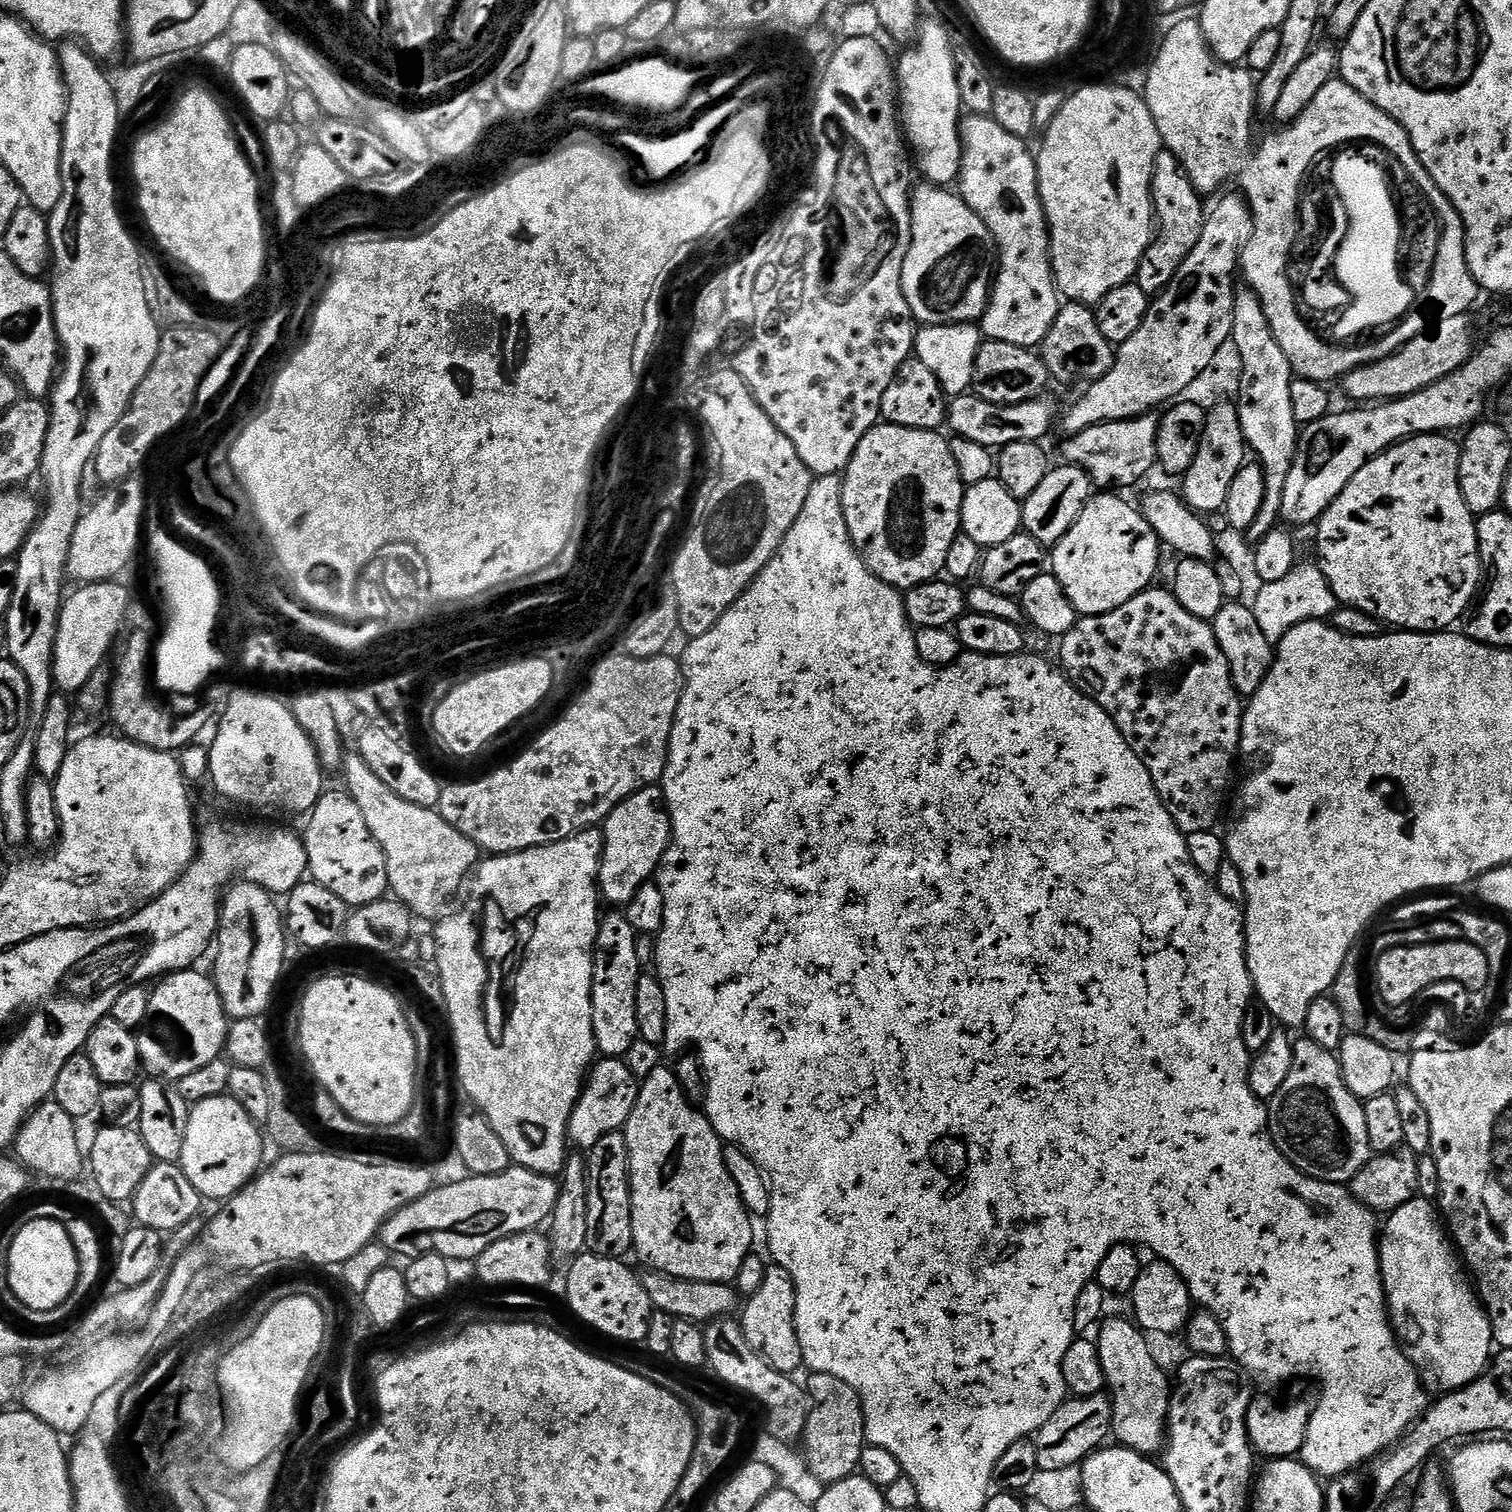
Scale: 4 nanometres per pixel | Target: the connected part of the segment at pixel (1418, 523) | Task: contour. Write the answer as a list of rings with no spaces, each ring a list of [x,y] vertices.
[[[1433,434],[1431,436],[1413,436],[1410,440],[1401,440],[1400,443],[1393,444],[1383,454],[1369,460],[1366,466],[1362,466],[1362,470],[1358,470],[1358,474],[1354,474],[1354,478],[1350,478],[1346,490],[1342,490],[1342,494],[1338,494],[1338,498],[1334,498],[1334,502],[1320,517],[1314,528],[1316,552],[1320,555],[1318,563],[1322,574],[1326,574],[1326,582],[1330,582],[1332,592],[1341,605],[1357,608],[1385,625],[1392,624],[1388,626],[1393,629],[1409,632],[1442,632],[1451,629],[1455,625],[1452,623],[1460,615],[1463,617],[1469,611],[1470,605],[1477,599],[1478,589],[1482,584],[1482,565],[1478,534],[1476,533],[1477,517],[1466,506],[1460,489],[1461,445],[1457,441],[1455,444],[1452,439],[1453,437],[1448,434]]]

